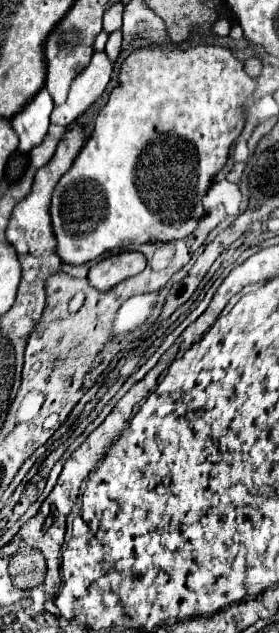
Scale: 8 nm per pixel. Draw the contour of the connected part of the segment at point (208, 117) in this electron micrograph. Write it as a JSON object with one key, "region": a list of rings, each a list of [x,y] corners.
{"region":[[[202,44],[202,46],[188,48],[188,50],[166,50],[166,48],[160,48],[160,46],[134,50],[120,66],[118,86],[110,92],[108,102],[100,110],[100,114],[96,118],[96,124],[94,124],[92,136],[88,138],[88,142],[84,144],[84,148],[76,156],[72,168],[56,184],[56,190],[54,190],[54,196],[52,196],[50,216],[52,216],[54,234],[56,234],[56,240],[58,240],[56,252],[58,252],[60,260],[66,262],[66,264],[84,264],[84,262],[100,258],[104,252],[110,252],[110,250],[116,250],[116,248],[122,248],[122,246],[144,244],[144,242],[170,242],[170,240],[186,238],[188,234],[192,234],[196,230],[200,218],[204,216],[202,196],[208,192],[214,176],[224,168],[224,164],[228,160],[230,146],[240,136],[240,132],[244,128],[244,122],[246,122],[244,104],[246,104],[246,100],[252,98],[254,90],[256,90],[256,80],[250,78],[244,72],[242,62],[228,48]]]}

